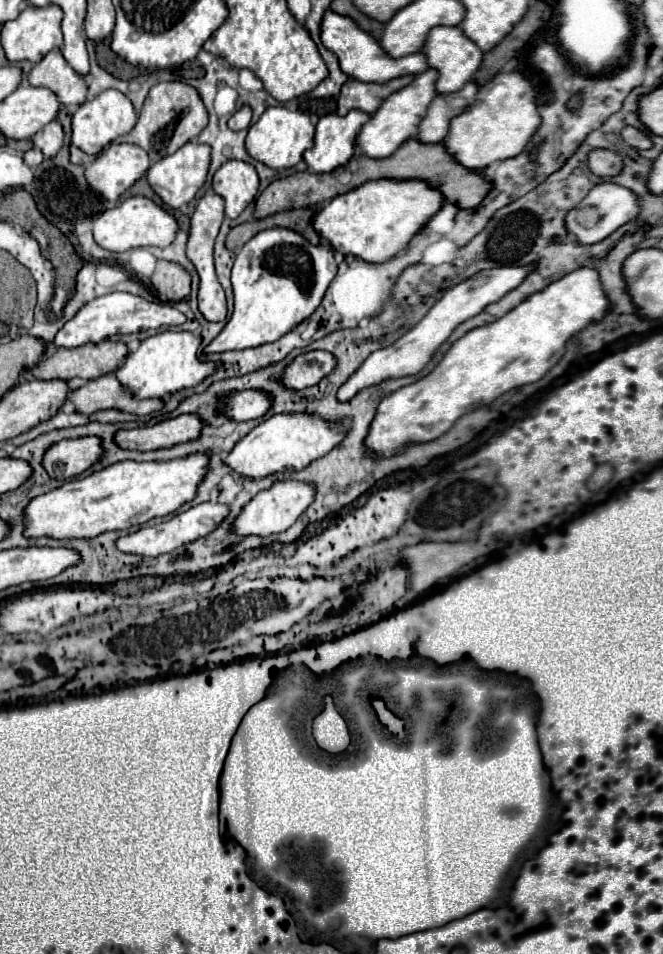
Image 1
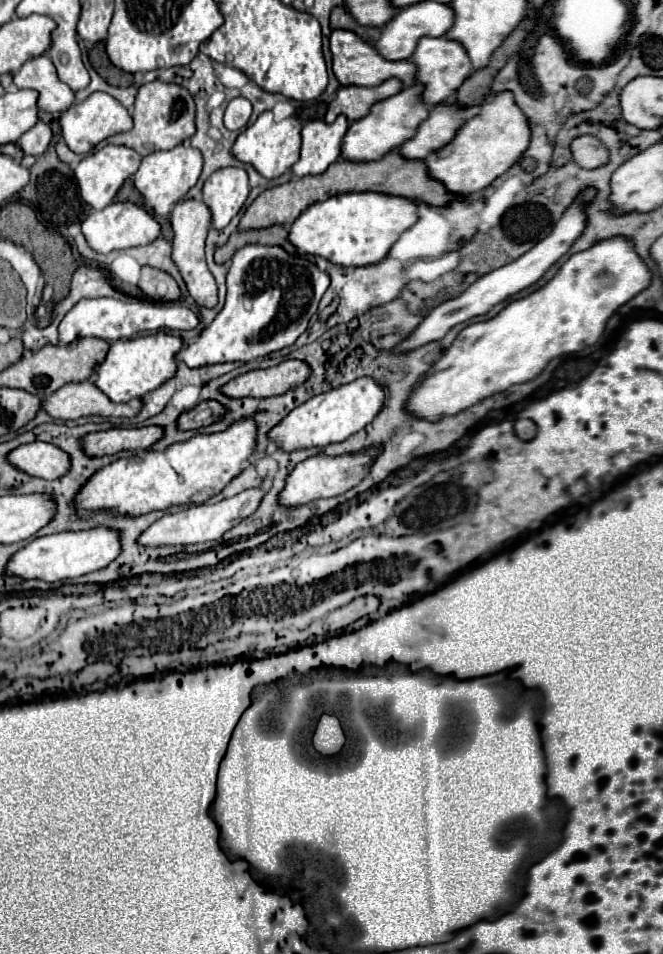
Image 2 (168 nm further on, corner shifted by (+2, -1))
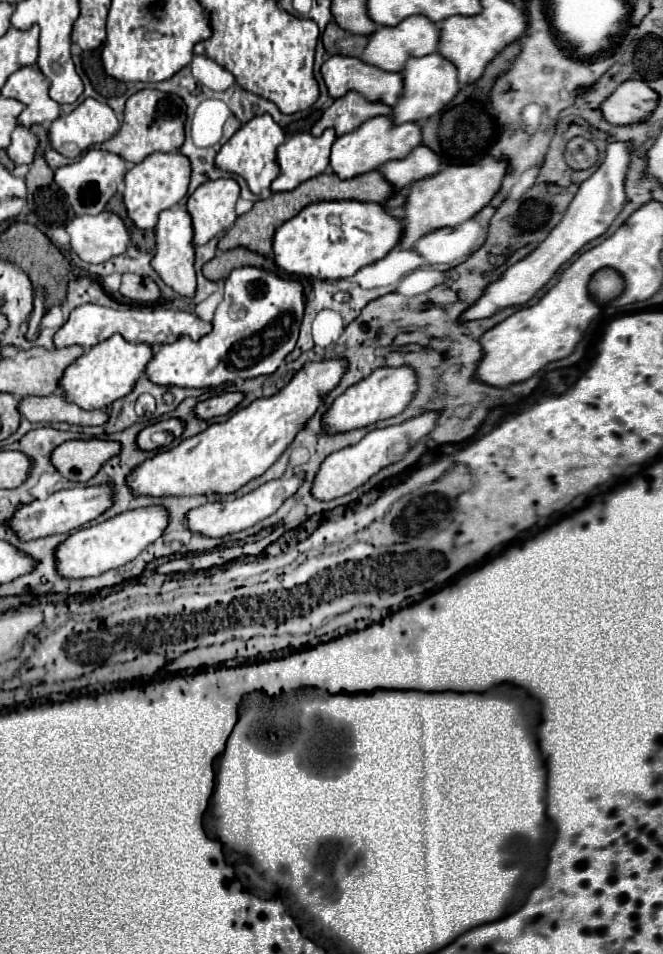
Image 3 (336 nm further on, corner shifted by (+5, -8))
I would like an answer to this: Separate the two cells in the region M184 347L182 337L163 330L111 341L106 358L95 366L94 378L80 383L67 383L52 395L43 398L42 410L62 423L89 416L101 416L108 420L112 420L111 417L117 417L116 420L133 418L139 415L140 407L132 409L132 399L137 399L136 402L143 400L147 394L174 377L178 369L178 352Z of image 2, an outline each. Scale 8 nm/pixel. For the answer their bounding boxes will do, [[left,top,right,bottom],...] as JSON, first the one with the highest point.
[[94,330,184,403],[42,378,140,423]]

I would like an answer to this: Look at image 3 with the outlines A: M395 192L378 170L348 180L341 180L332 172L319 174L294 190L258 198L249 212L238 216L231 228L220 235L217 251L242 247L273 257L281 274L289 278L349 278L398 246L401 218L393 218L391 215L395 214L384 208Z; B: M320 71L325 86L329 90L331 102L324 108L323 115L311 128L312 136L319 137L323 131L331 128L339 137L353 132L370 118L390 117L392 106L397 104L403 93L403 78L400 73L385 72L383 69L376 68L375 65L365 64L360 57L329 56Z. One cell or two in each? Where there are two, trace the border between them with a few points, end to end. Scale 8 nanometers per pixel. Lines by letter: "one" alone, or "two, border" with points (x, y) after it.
A: two, border (383, 205), (375, 201), (357, 199), (309, 203), (274, 232), (272, 256)
B: two, border (331, 100), (341, 97), (349, 90), (354, 90), (371, 102), (378, 101), (391, 107)

